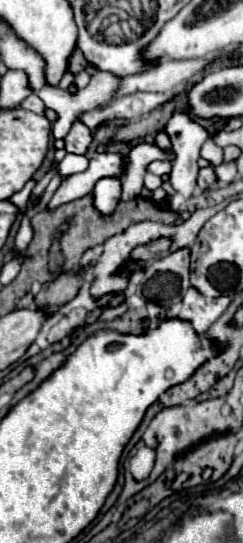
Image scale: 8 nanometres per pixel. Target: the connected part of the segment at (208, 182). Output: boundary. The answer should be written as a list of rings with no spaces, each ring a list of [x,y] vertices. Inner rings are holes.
[[[204,167],[204,169],[200,169],[200,175],[198,175],[198,187],[200,187],[200,189],[208,189],[208,187],[214,187],[214,185],[216,185],[214,167]]]

